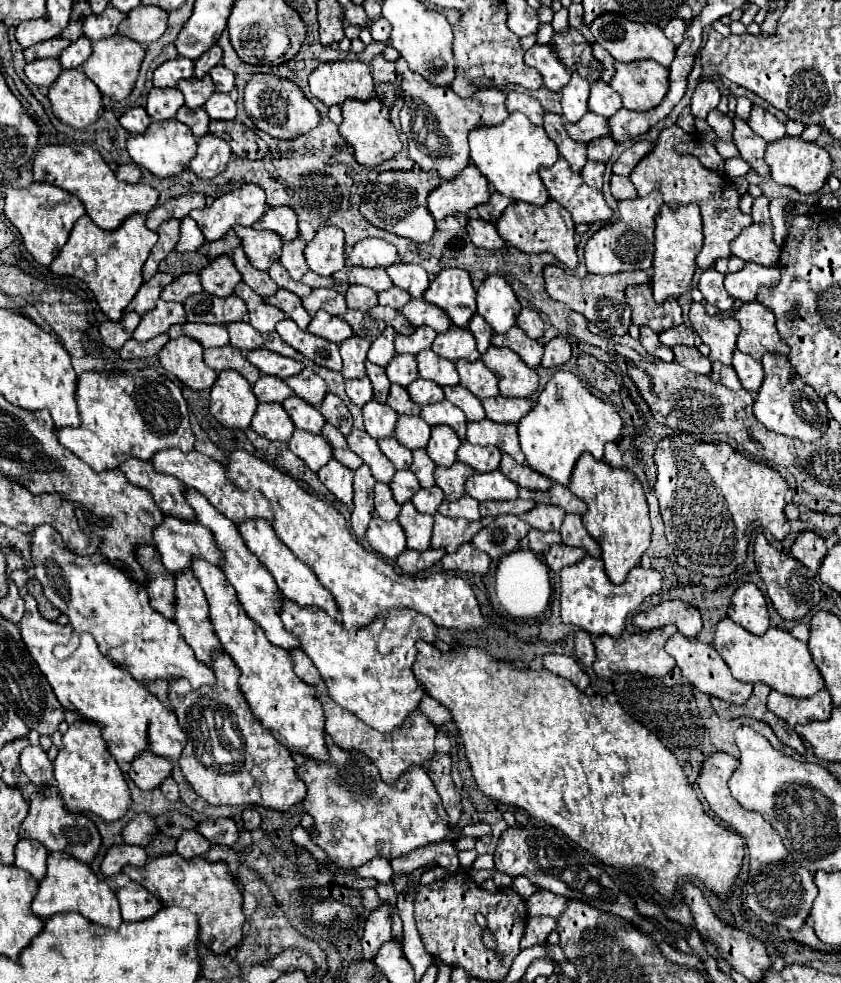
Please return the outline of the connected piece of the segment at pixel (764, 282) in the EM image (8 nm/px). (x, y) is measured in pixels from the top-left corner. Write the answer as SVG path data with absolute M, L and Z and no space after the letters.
M744 264L744 270L726 274L726 292L742 302L752 302L760 286L776 286L780 282L778 266L756 266Z

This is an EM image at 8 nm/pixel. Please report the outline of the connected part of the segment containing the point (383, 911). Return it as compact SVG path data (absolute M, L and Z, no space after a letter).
M382 902L376 910L370 912L366 918L364 926L364 936L362 936L362 950L364 958L372 960L380 944L392 938L392 906Z

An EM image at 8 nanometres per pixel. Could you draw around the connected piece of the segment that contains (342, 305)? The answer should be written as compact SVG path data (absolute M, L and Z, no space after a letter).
M314 288L310 292L310 296L302 298L302 304L312 316L320 310L334 314L334 316L340 316L340 314L344 314L344 310L348 310L344 296L336 290L330 290L330 288Z

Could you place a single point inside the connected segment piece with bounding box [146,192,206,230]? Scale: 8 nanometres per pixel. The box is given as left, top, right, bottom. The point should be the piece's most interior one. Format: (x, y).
(178, 207)

